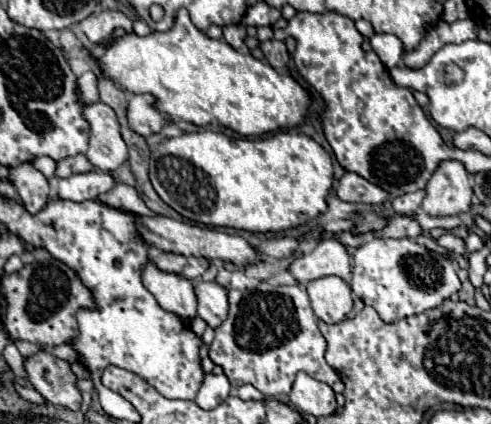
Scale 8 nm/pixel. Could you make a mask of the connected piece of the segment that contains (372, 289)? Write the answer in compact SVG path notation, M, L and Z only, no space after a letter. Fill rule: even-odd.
M373 238L373 240L365 242L363 246L359 246L353 256L351 288L367 306L377 310L377 314L381 316L383 322L395 322L399 318L407 318L411 314L421 314L423 310L435 308L435 306L439 306L439 302L443 302L447 298L455 298L461 288L461 282L455 272L455 260L439 258L439 254L431 254L427 248L419 246L417 242L413 242L409 238L403 238L403 240Z

